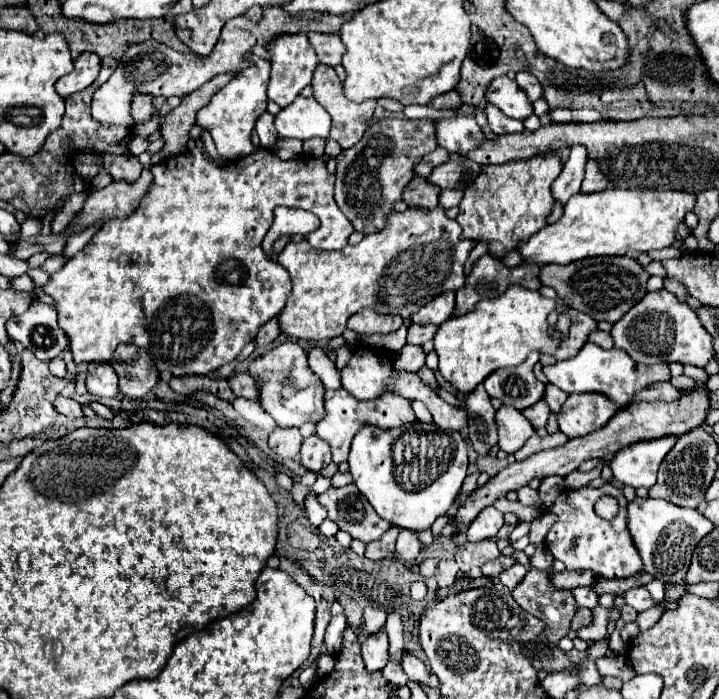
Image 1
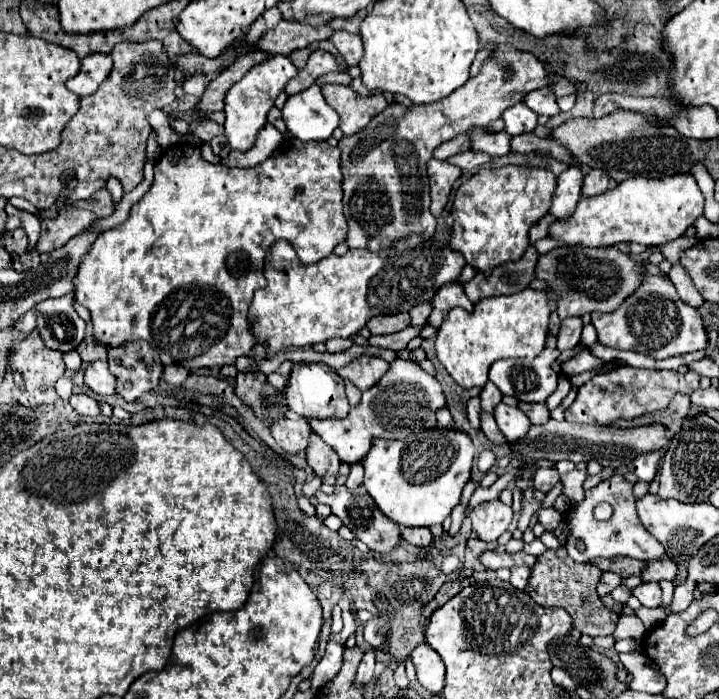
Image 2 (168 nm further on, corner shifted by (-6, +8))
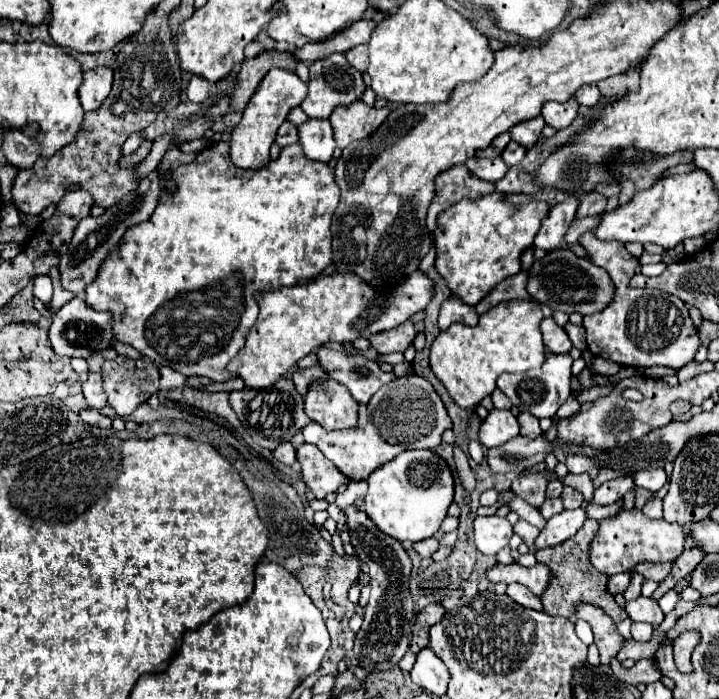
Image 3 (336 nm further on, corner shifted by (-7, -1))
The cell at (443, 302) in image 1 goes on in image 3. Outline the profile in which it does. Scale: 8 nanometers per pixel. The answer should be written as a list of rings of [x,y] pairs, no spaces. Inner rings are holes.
[[[450,297],[442,303],[440,307],[440,317],[438,317],[438,325],[440,329],[448,329],[452,323],[464,323],[464,325],[476,325],[478,323],[478,313],[472,305],[464,305],[464,301],[460,301],[458,297]]]

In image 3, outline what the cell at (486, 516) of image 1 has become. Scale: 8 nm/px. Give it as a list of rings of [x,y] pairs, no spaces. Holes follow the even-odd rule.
[[[476,517],[474,519],[474,537],[478,551],[486,555],[496,555],[504,549],[512,537],[512,525],[506,517]]]

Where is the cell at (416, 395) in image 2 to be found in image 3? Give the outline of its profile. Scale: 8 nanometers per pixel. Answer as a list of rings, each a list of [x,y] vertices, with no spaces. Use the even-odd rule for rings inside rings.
[[[398,377],[392,383],[384,385],[368,403],[368,425],[366,429],[344,429],[344,431],[326,431],[314,421],[302,429],[304,441],[314,443],[348,479],[366,481],[372,471],[380,465],[392,461],[398,453],[406,449],[434,449],[438,447],[442,431],[450,429],[452,421],[442,405],[442,399],[434,387],[418,377]]]

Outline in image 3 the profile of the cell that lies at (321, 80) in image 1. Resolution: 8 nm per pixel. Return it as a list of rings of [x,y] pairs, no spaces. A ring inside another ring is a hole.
[[[356,101],[350,107],[334,109],[330,123],[332,123],[336,145],[344,149],[354,141],[372,135],[380,127],[380,123],[384,123],[388,113],[390,113],[388,107],[376,109],[376,107],[368,107],[362,101]]]

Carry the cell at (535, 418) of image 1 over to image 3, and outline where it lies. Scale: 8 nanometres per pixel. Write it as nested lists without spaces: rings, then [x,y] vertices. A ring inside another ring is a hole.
[[[520,413],[518,415],[518,423],[520,423],[520,435],[524,435],[528,439],[536,439],[536,437],[542,435],[538,419],[532,417],[530,413]]]

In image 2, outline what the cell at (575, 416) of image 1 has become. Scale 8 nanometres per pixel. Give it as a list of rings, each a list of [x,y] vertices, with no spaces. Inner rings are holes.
[[[621,366],[611,372],[595,374],[589,382],[585,382],[577,390],[575,402],[565,410],[565,420],[577,424],[613,424],[621,418],[631,420],[647,412],[665,410],[677,392],[691,394],[697,388],[699,388],[699,374],[695,372],[681,374],[675,370],[647,370],[647,368]]]

